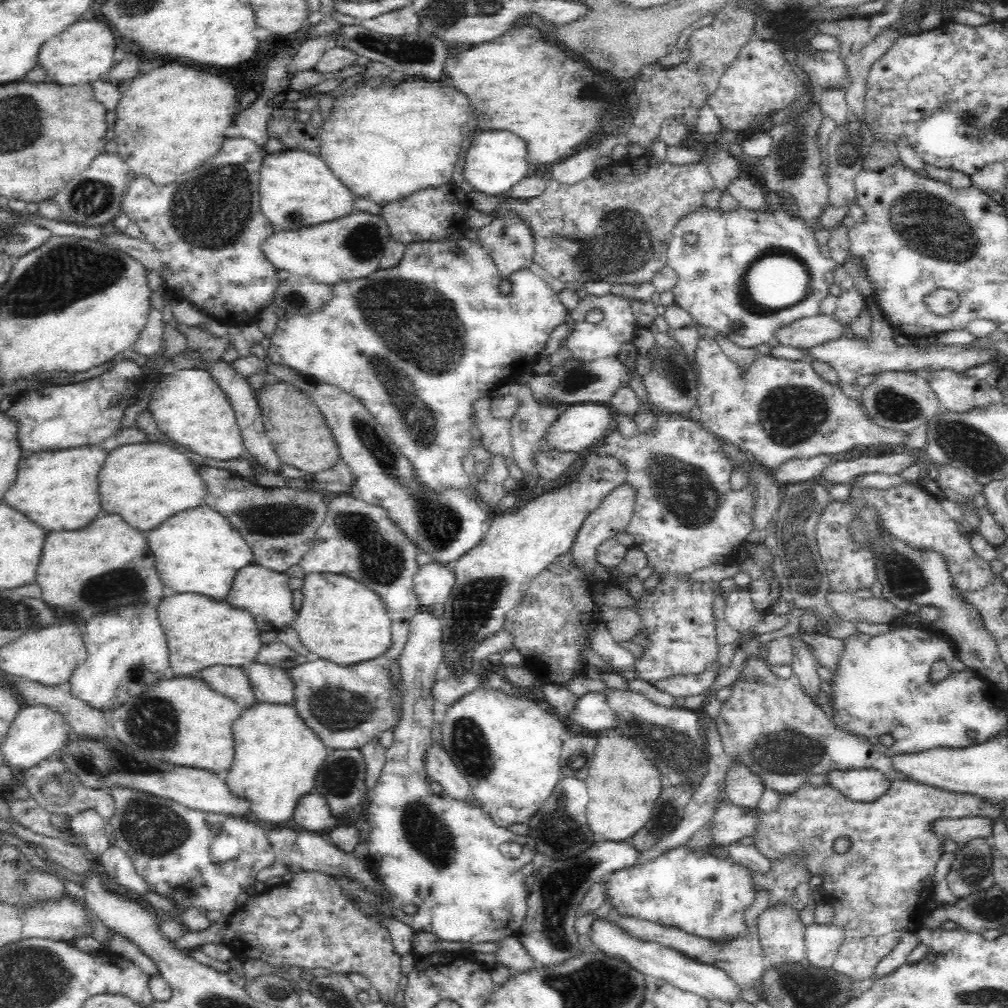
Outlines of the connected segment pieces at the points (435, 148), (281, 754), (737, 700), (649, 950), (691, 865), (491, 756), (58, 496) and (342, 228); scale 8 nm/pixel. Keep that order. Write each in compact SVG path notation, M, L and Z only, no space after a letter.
M403 75L402 80L394 85L389 86L388 83L379 84L360 84L356 83L350 88L346 88L340 96L336 97L333 102L332 110L330 114L322 119L322 124L318 126L316 131L317 139L319 140L319 151L317 155L322 158L322 162L326 163L326 166L330 168L330 172L352 192L352 195L356 198L368 198L372 202L376 202L381 207L396 200L402 200L418 192L418 190L424 190L424 188L438 188L446 185L448 181L452 181L452 174L455 170L456 160L458 158L458 152L460 146L462 146L462 126L466 124L466 120L474 120L474 112L471 104L464 95L461 95L458 91L454 91L452 88L445 87L438 80L430 82L438 82L438 84L428 84L428 80L420 76L408 76Z
M256 702L254 706L243 709L232 731L235 753L225 779L228 791L236 799L244 801L247 805L246 815L254 814L256 822L272 827L292 826L296 805L300 798L314 792L317 772L330 751L318 736L304 725L294 706Z
M756 657L743 661L738 678L733 683L730 696L722 702L720 712L716 716L717 728L727 756L727 768L741 764L760 777L763 788L771 788L781 796L796 792L808 782L808 776L826 775L836 770L874 769L891 780L904 778L893 769L890 757L878 752L868 740L836 729L815 698L805 692L795 675L781 678L772 671L770 663Z
M596 918L592 922L592 935L590 937L596 947L602 949L608 955L618 955L622 959L630 961L632 966L642 971L642 973L646 973L649 979L652 977L664 979L667 983L695 992L704 998L716 997L728 1002L740 999L739 994L737 994L736 985L721 968L696 961L677 950L661 946L657 943L648 943L634 939L607 919Z
M680 846L670 850L658 858L640 866L618 870L606 879L606 902L610 902L612 909L609 917L626 914L649 920L664 926L678 927L689 934L702 938L742 938L748 934L744 913L754 901L750 870L736 864L731 857L720 859L711 853L710 847L702 850L690 850L688 846Z
M475 689L448 708L440 724L442 747L469 782L474 798L501 827L530 822L560 780L564 731L559 719L532 700L508 697L492 689Z
M98 445L22 456L14 484L4 493L3 503L47 532L84 528L100 512L96 474L106 456L107 451Z
M358 211L358 214L320 226L298 228L292 232L274 231L264 240L261 250L276 270L288 270L290 274L304 277L307 281L332 286L376 272L390 240L388 225L379 215Z

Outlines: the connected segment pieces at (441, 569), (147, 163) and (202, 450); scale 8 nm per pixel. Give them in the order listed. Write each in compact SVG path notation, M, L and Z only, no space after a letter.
M431 561L418 567L413 576L411 589L421 608L432 616L442 618L454 583L451 566L442 566Z
M166 64L148 74L140 74L124 87L115 108L116 153L128 165L132 177L144 177L160 187L170 187L180 174L206 164L206 160L220 150L222 140L226 139L224 128L233 123L241 109L236 88L231 82L180 64Z
M196 367L163 373L152 390L148 410L158 430L190 452L226 462L244 457L245 446L229 399L210 372Z

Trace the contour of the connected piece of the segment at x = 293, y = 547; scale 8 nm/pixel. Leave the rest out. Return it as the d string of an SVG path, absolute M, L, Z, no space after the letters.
M340 458L334 467L322 470L316 474L312 484L314 489L302 491L288 486L263 487L250 482L249 479L241 477L236 472L227 471L222 468L208 467L205 465L194 465L197 475L202 479L205 488L202 504L221 512L224 518L238 530L240 536L246 540L253 552L253 563L273 571L284 572L289 566L296 564L313 546L316 540L318 528L324 524L324 516L327 514L327 506L323 501L325 494L337 495L348 493L353 483L353 476L348 464Z

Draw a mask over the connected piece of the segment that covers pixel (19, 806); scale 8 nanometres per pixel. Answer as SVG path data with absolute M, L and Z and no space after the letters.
M8 798L6 802L8 803L8 810L10 810L10 816L22 826L32 829L36 833L60 837L60 839L75 844L75 837L71 834L71 831L63 834L58 832L51 825L51 813L38 805L34 798Z

